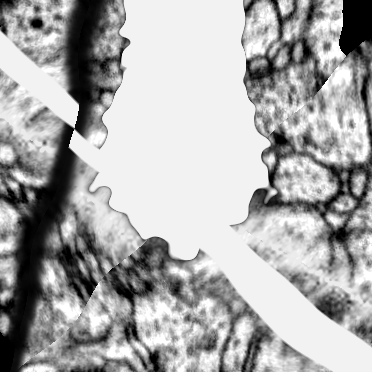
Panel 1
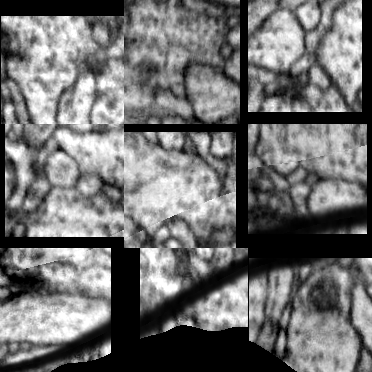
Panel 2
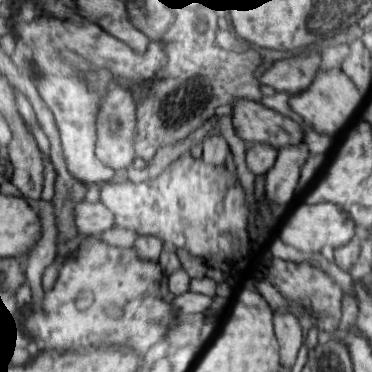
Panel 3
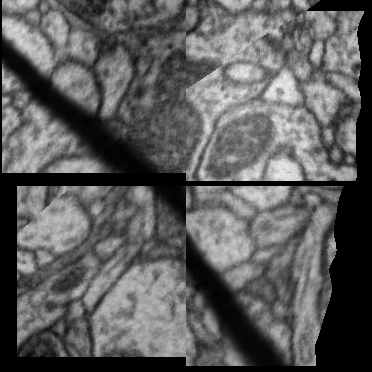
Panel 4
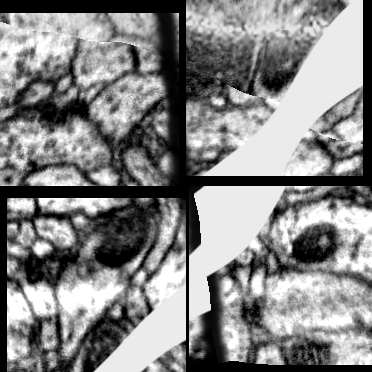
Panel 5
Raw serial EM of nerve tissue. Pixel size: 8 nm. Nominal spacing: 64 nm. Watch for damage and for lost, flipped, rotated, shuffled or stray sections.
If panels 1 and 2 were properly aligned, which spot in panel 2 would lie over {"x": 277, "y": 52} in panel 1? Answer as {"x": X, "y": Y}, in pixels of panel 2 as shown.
{"x": 300, "y": 65}

